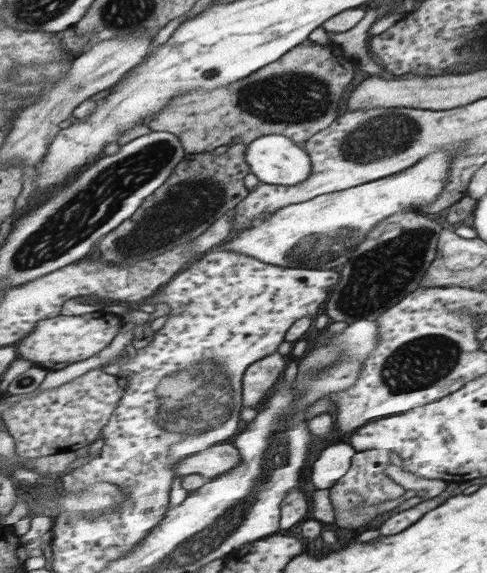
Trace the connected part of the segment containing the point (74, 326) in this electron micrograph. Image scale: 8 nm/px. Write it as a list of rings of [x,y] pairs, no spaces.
[[[92,312],[86,315],[65,315],[36,322],[35,330],[19,342],[19,356],[33,362],[55,362],[55,364],[73,364],[101,353],[119,334],[123,325],[122,317],[105,312]]]

